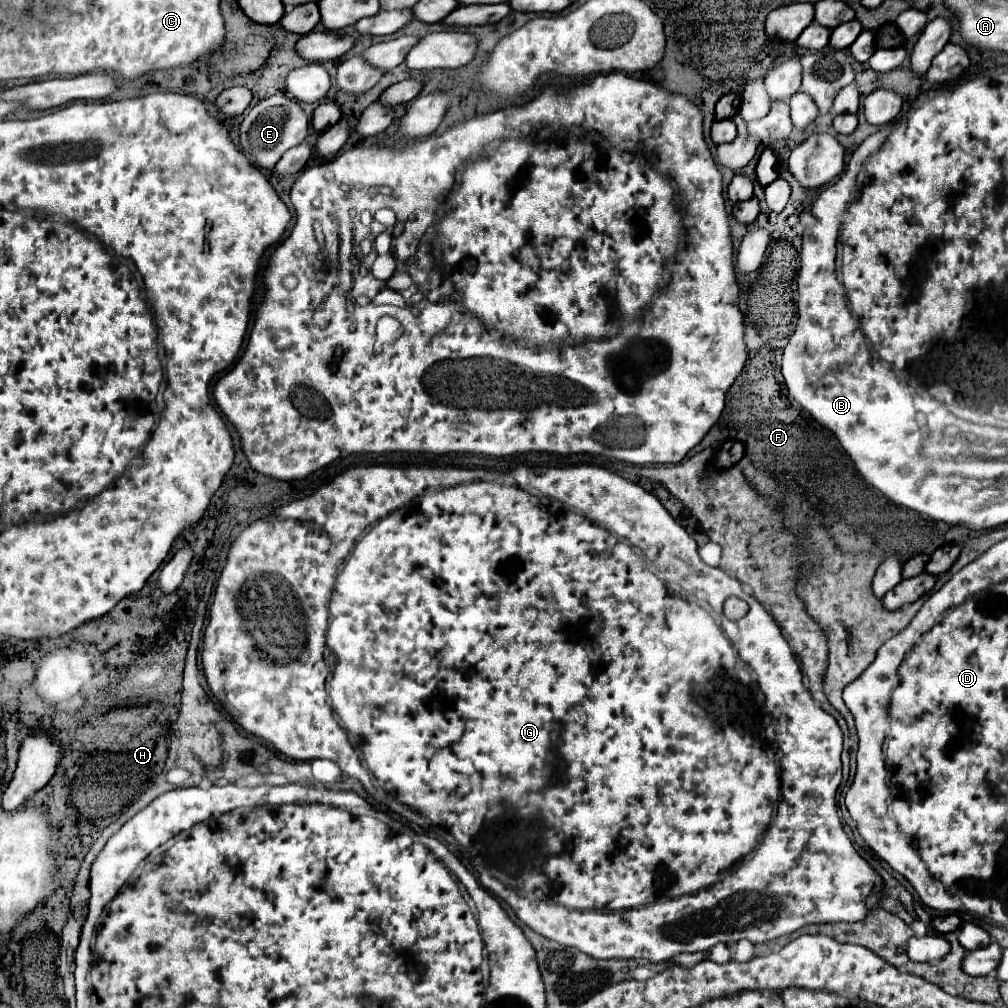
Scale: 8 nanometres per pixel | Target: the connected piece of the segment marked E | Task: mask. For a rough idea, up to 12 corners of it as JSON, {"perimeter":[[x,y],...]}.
{"perimeter":[[287,94],[249,110],[241,150],[259,168],[309,134],[309,118]]}

